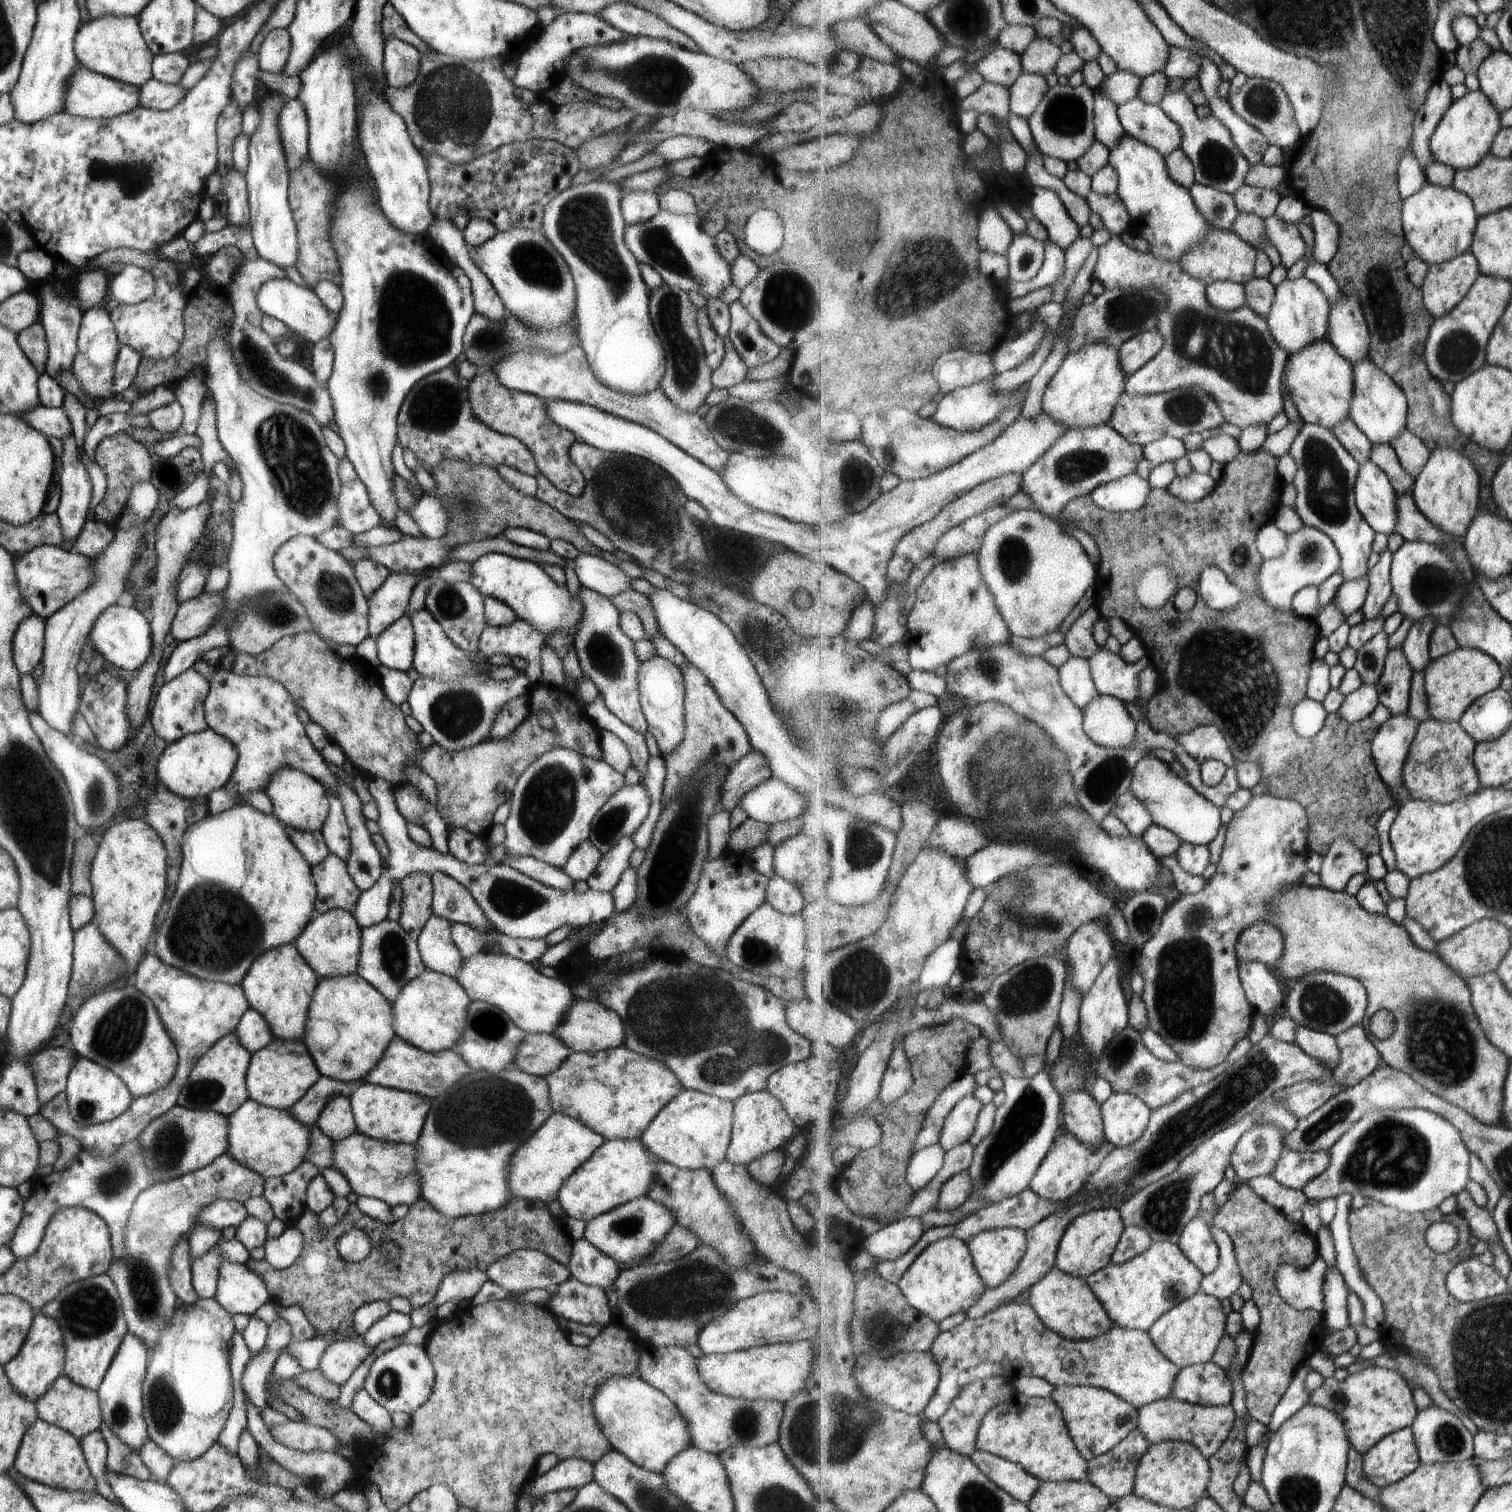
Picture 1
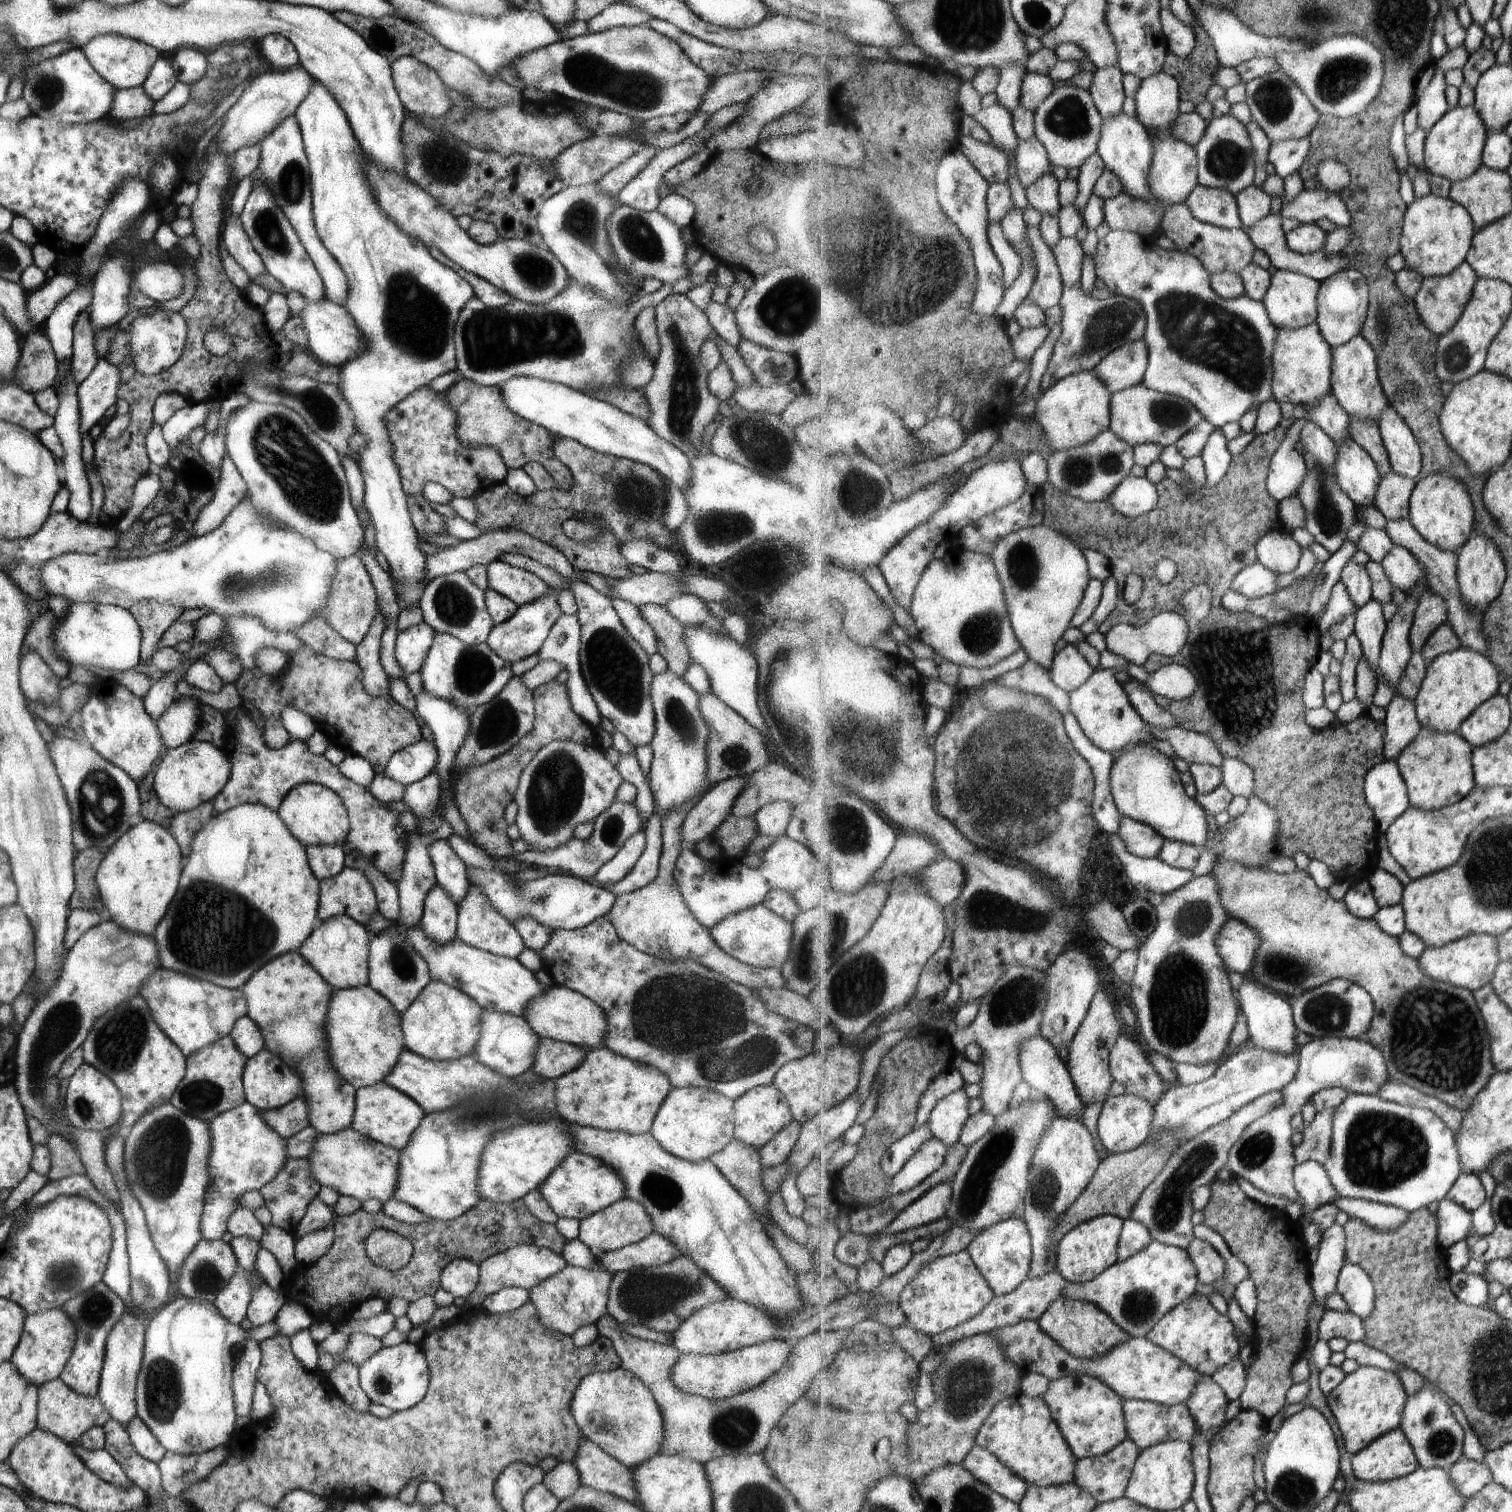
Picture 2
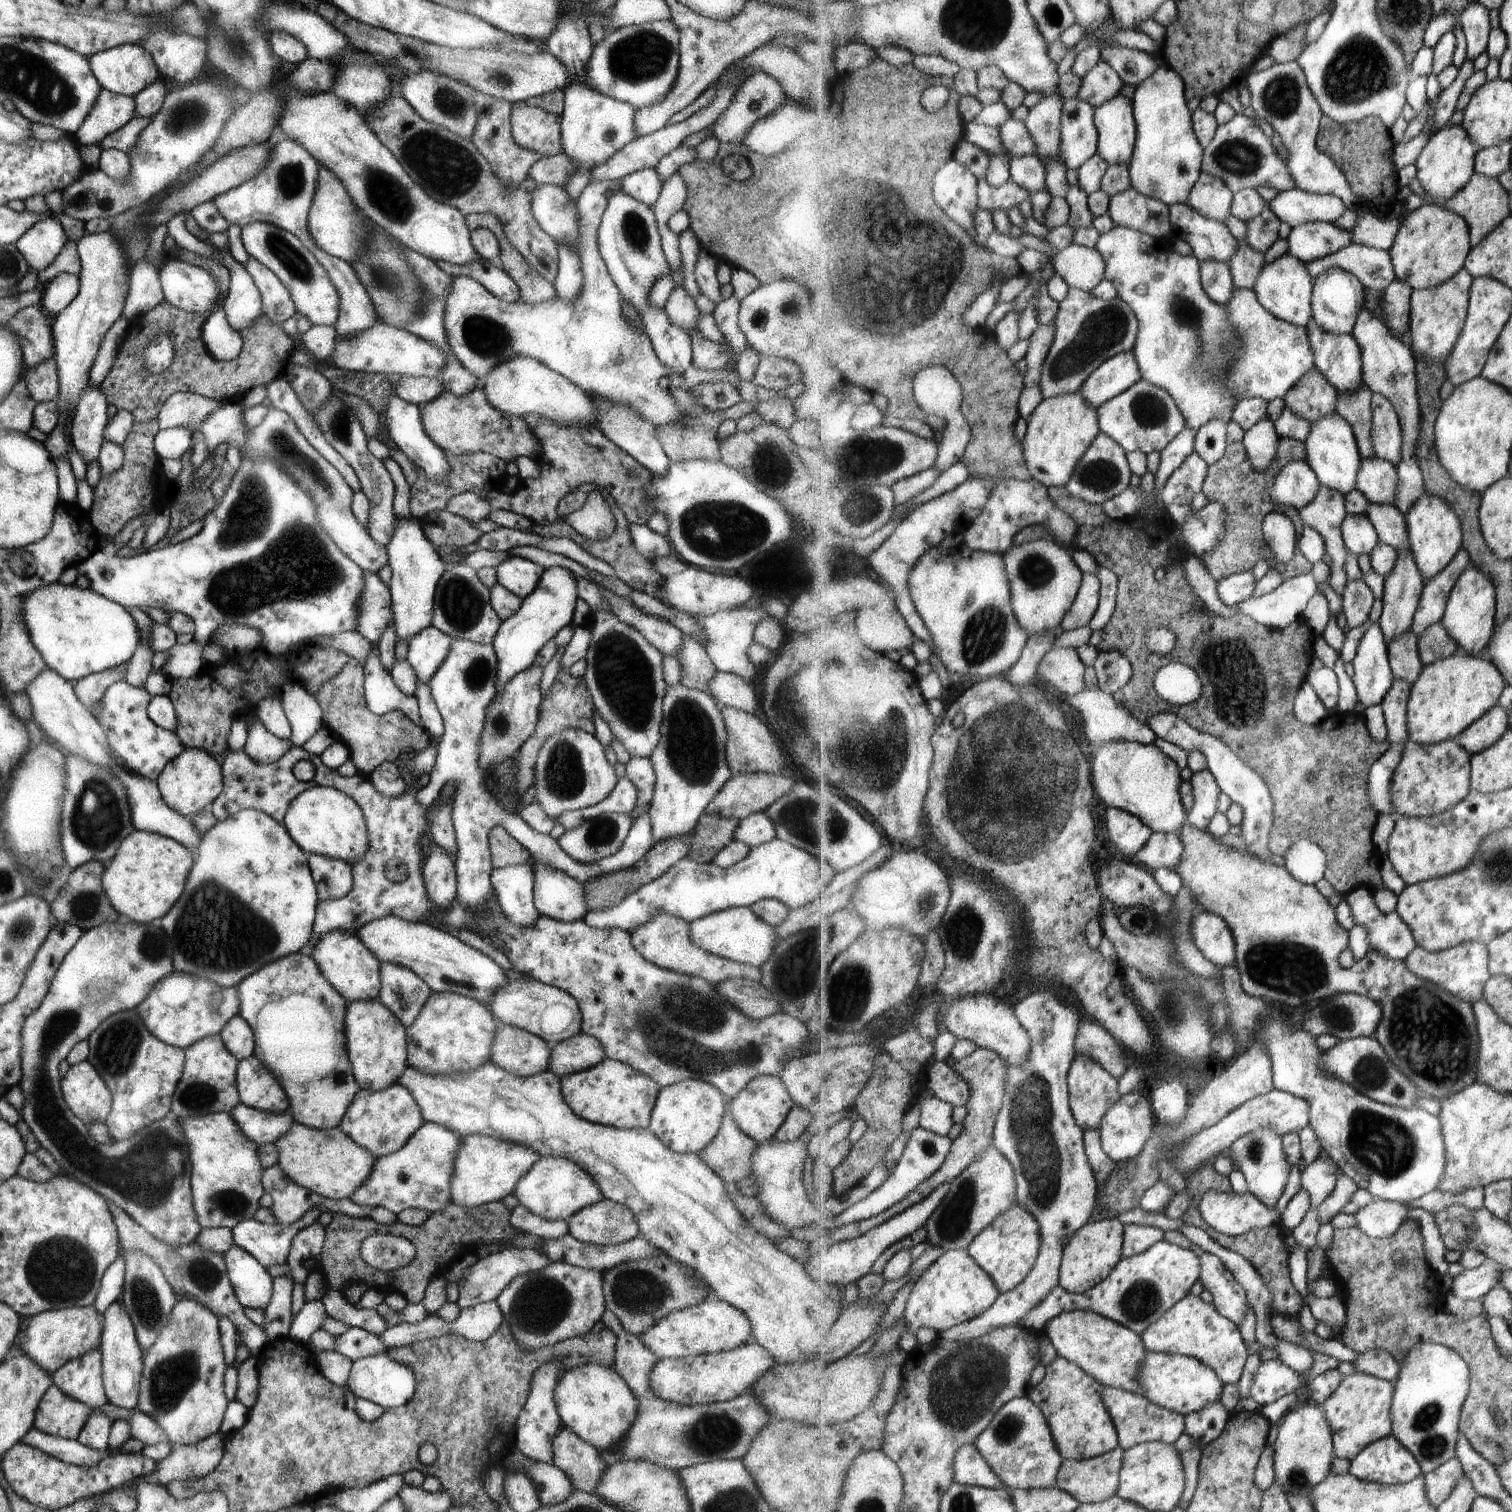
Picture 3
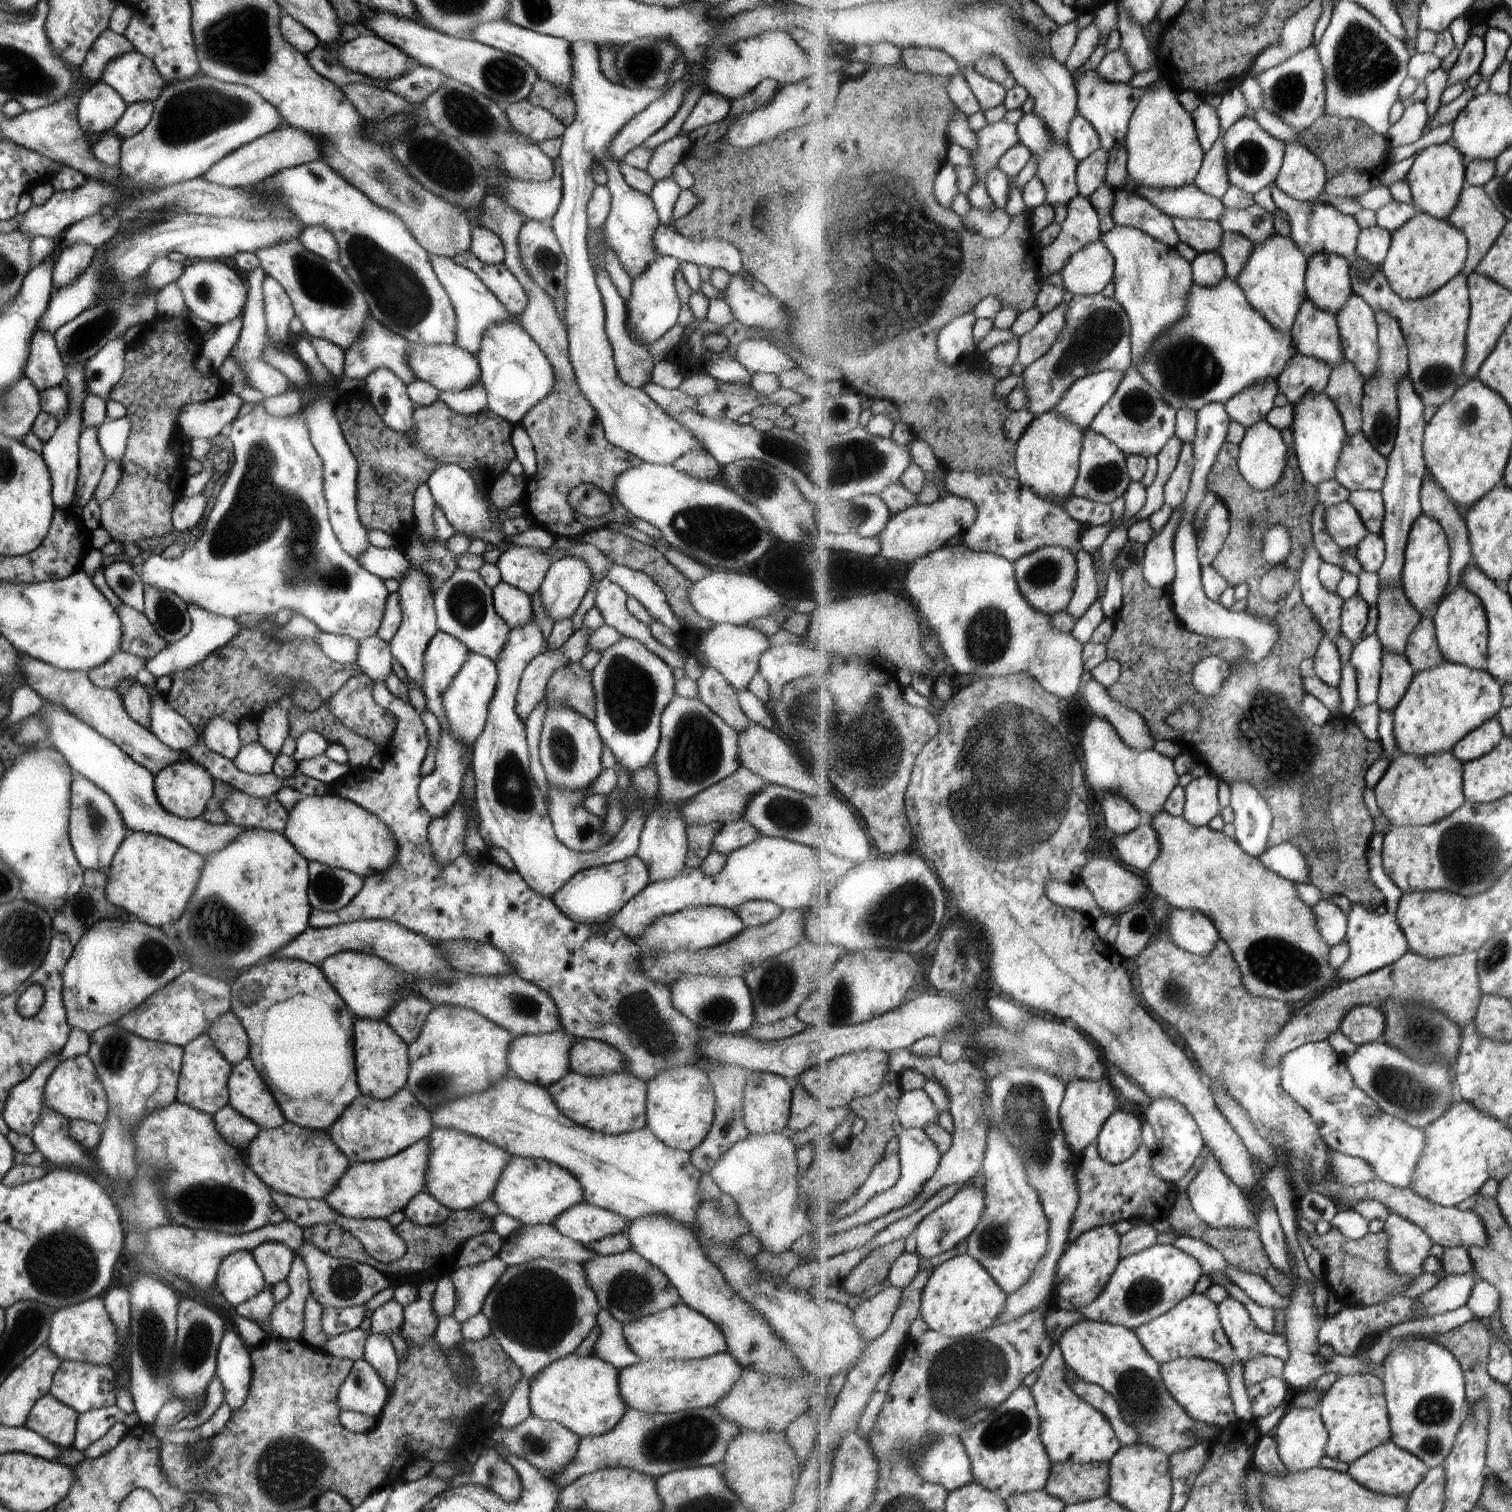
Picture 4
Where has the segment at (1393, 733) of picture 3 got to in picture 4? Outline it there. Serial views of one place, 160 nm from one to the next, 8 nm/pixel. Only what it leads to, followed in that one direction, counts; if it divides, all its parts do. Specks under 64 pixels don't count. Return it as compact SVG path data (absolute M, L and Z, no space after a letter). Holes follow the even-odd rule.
M1384 647L1383 650L1378 704L1381 709L1395 712L1410 690L1416 672L1406 655L1391 652Z

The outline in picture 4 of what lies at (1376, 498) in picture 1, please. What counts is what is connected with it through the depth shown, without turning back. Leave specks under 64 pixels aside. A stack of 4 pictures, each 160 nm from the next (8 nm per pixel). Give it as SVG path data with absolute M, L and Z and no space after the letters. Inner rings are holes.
M1307 393L1301 402L1295 405L1295 420L1292 428L1295 437L1295 450L1307 483L1315 489L1323 481L1337 478L1338 462L1346 446L1345 420L1339 412L1338 405L1326 393Z

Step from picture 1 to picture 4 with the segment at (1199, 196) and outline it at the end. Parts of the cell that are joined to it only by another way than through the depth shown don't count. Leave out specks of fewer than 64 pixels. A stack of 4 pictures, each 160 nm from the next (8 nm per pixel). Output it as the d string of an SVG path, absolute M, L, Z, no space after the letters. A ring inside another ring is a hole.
M1222 129L1216 143L1206 151L1204 163L1195 182L1200 189L1220 201L1232 185L1228 175L1226 144L1224 143L1226 132Z

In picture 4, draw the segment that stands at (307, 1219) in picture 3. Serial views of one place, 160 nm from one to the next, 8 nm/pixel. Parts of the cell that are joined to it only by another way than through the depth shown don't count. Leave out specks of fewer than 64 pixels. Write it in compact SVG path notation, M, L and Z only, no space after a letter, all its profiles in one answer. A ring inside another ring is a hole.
M265 1241L249 1251L261 1269L266 1285L274 1285L288 1275L294 1252L284 1244Z

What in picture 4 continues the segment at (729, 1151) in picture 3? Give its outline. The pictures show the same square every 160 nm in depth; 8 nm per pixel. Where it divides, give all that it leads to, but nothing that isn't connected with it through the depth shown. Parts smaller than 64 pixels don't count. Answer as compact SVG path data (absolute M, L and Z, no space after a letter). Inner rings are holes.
M728 1064L717 1065L707 1071L714 1096L712 1123L705 1138L688 1152L691 1164L699 1172L707 1173L723 1152L729 1150L738 1140L743 1140L749 1133L745 1128L742 1117L742 1092L747 1073L746 1069Z

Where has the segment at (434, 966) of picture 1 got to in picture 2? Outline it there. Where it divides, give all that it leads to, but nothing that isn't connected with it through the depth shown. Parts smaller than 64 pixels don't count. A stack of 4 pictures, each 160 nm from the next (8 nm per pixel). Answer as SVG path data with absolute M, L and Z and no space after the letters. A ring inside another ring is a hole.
M435 884L425 895L417 924L427 938L447 942L456 936L456 908L456 902Z

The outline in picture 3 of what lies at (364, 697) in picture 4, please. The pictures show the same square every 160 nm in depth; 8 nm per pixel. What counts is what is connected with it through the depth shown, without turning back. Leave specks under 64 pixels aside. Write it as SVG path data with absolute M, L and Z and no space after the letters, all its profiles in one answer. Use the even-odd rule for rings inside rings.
M350 658L334 677L320 685L313 696L321 707L323 726L348 748L356 770L369 775L383 761L393 763L403 749L421 749L423 744L429 741L429 736L425 729L415 723L413 716L399 709L383 710L376 715L367 708L363 694L362 665L362 662Z

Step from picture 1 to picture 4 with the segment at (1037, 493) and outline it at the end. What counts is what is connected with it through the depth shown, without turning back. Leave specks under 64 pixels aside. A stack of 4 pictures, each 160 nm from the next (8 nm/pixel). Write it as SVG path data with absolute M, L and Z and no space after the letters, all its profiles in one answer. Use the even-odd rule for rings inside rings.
M1091 427L1085 430L1080 456L1080 471L1074 488L1074 496L1108 505L1115 502L1117 498L1123 497L1131 483L1127 454L1123 452L1123 449Z

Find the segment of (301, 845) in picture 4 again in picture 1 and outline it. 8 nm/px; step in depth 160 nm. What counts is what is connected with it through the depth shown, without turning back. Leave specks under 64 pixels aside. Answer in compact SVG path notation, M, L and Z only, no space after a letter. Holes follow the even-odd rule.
M287 767L277 768L270 780L262 790L272 804L272 814L285 827L291 827L300 831L320 832L328 813L328 802L325 789L318 780L297 769Z

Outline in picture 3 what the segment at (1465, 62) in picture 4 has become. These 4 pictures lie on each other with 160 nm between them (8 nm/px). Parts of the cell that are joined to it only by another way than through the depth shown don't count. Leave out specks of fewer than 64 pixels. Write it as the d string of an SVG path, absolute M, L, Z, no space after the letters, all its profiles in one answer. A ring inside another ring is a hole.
M1473 1L1457 18L1460 20L1466 39L1468 40L1468 55L1470 61L1477 60L1488 47L1492 24L1491 10L1483 4Z

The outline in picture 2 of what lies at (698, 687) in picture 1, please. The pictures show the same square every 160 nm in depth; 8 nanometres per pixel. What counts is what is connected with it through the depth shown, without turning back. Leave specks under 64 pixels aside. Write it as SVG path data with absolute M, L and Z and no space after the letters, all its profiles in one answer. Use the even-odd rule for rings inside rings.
M711 693L699 695L698 699L699 712L708 726L706 740L708 788L731 777L748 776L760 766L770 762L770 754L764 738L741 715ZM699 797L690 799L687 803L666 813L660 820L662 847L655 878L643 888L615 897L611 908L605 914L607 920L613 925L614 931L621 940L649 956L661 960L690 960L715 974L720 974L724 979L755 991L760 988L785 988L785 981L777 969L755 968L725 954L715 944L710 932L695 920L681 898L678 884L673 878L675 859L683 848L680 826L685 813L697 800Z

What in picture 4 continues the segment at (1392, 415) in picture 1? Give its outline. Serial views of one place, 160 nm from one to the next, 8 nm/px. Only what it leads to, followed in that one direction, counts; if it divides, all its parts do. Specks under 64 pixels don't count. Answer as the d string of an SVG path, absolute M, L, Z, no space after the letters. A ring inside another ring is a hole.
M1309 297L1299 309L1291 332L1299 353L1324 360L1332 370L1339 363L1346 362L1336 316L1323 310Z

